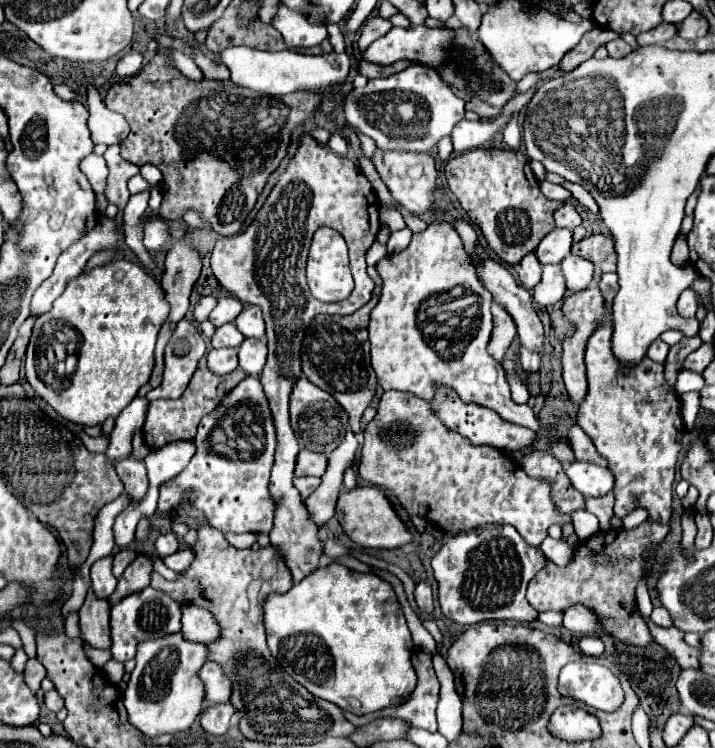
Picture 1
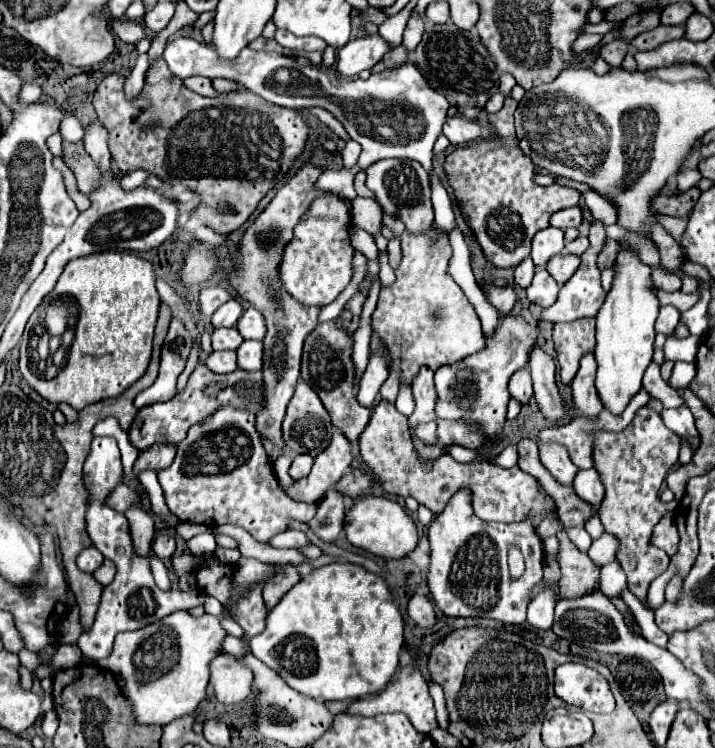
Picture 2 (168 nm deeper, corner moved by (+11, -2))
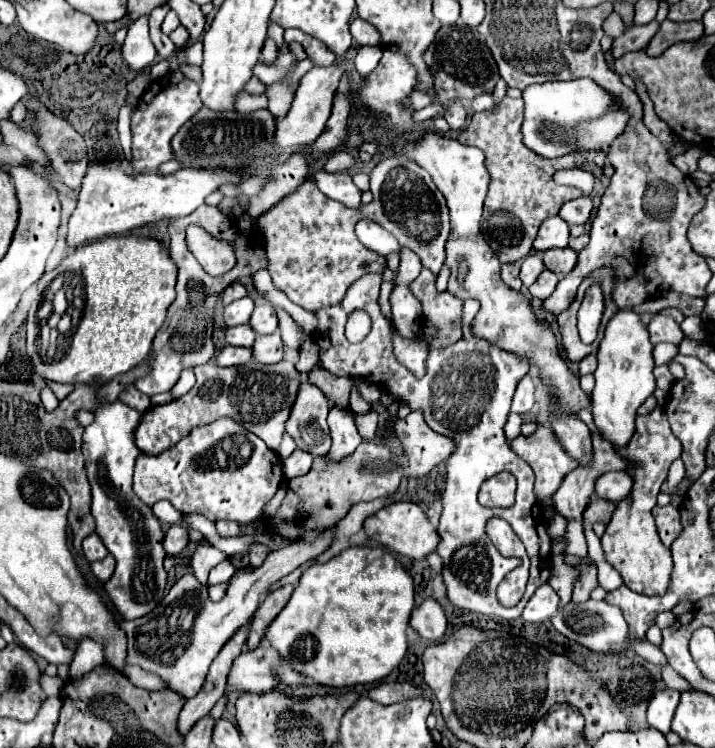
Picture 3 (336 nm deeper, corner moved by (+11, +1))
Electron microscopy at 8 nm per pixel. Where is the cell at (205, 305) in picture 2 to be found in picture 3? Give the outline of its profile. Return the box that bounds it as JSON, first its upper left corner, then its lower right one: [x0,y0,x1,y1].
[222,281,248,305]

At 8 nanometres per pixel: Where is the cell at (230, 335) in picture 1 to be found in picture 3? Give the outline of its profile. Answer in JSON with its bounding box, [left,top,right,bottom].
[226,325,256,347]

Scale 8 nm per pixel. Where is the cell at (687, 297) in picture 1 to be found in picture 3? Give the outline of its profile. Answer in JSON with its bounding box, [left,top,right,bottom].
[648,315,684,345]

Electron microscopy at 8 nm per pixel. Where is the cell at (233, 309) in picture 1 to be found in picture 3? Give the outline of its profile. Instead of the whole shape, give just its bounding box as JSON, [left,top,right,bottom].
[224,297,254,327]

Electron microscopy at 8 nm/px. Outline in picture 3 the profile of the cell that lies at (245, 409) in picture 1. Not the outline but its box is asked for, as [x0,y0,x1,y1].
[134,417,282,523]

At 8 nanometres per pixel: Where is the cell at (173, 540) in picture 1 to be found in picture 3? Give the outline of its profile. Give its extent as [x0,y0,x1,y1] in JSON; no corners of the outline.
[164,525,190,555]

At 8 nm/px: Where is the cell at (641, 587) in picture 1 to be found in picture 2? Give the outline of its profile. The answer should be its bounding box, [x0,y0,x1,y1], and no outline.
[600,561,627,597]

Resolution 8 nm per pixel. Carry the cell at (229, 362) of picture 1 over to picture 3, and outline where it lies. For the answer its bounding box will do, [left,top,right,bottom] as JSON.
[216,345,252,367]

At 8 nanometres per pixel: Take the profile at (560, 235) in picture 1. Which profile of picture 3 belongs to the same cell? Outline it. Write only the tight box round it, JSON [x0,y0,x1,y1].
[534,215,570,251]

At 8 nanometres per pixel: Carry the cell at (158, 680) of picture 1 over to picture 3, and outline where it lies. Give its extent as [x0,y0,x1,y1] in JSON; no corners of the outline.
[120,527,334,699]

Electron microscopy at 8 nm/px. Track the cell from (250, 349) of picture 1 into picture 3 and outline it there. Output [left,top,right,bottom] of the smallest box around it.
[252,333,284,365]

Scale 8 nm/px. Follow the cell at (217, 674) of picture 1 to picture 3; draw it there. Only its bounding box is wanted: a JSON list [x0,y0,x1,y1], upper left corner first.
[228,645,284,693]

